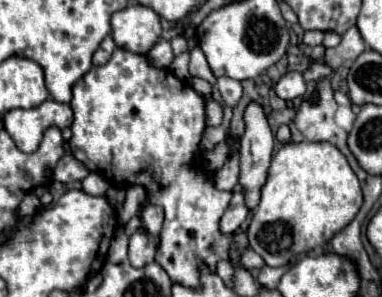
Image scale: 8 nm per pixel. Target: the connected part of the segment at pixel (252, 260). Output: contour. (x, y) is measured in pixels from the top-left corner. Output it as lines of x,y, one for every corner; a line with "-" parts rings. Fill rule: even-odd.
246,249
240,261
242,261
242,265
244,265
246,269
254,269
254,267
256,267
256,269
260,269
260,267
264,267
264,265
266,265
266,263
264,263
264,259
262,259
258,253
254,253
252,249

